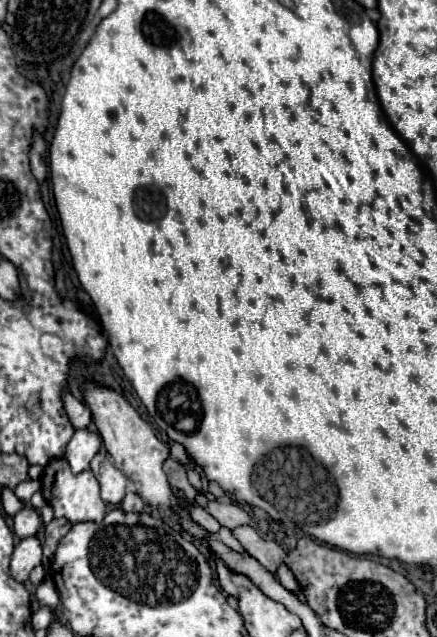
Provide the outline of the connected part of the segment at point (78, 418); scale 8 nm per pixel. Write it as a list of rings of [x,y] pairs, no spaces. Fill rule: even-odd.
[[[63,390],[63,408],[73,424],[73,428],[87,428],[91,422],[91,412],[87,410],[87,406],[83,402],[79,402],[77,398],[73,398],[71,392]]]

